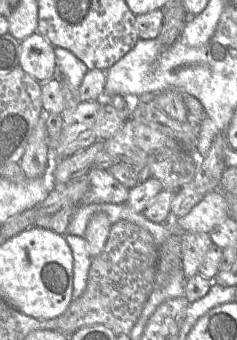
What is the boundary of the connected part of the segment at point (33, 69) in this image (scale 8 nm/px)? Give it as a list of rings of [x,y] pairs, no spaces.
[[[35,32],[21,41],[19,65],[40,83],[59,77],[54,49],[45,37]]]

